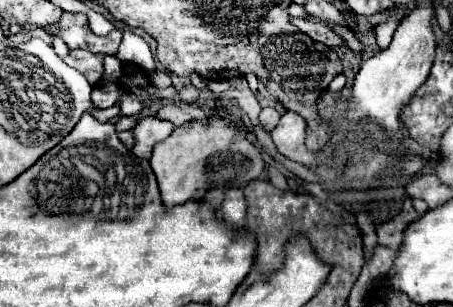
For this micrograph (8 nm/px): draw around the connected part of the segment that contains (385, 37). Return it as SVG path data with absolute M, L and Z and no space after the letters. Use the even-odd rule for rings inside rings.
M391 19L391 21L381 23L381 25L375 27L379 49L385 49L385 47L391 43L391 37L393 37L393 31L397 29L397 25L399 25L399 19Z

